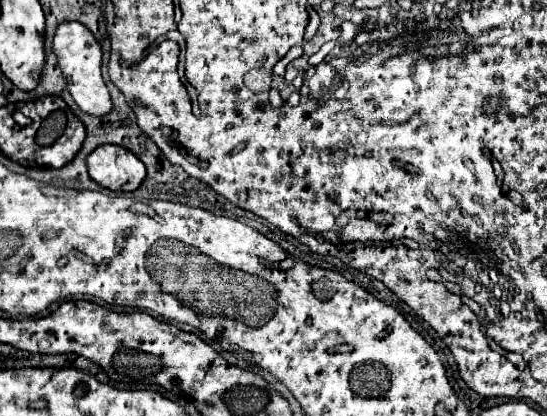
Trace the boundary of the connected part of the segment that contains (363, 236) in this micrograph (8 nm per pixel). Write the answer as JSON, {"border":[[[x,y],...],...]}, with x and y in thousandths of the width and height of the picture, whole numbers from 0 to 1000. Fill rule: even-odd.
{"border":[[[642,529],[627,553],[623,553],[623,577],[627,589],[634,582],[671,582],[671,577],[682,577],[682,582],[693,582],[693,553],[689,553],[689,538],[682,538],[678,529]],[[689,563],[689,577],[682,577]]]}

